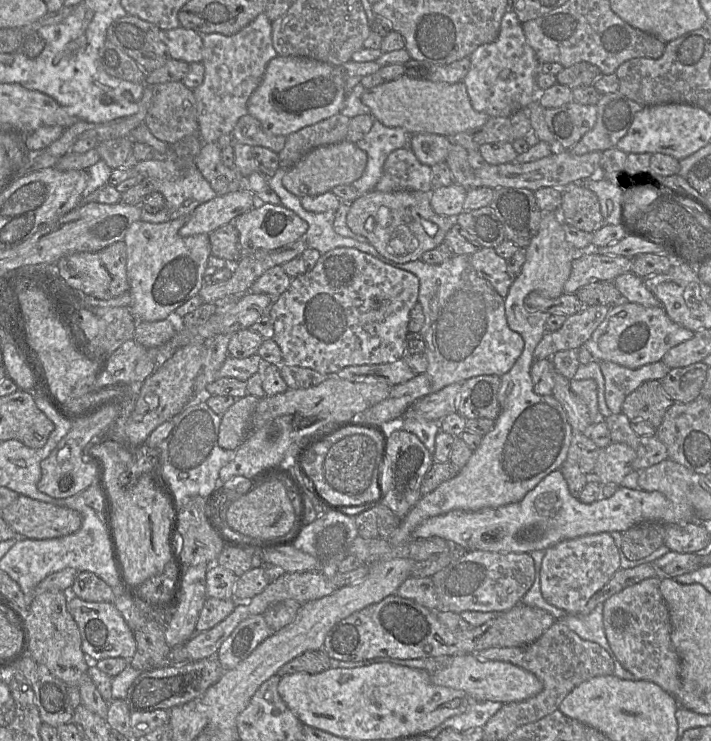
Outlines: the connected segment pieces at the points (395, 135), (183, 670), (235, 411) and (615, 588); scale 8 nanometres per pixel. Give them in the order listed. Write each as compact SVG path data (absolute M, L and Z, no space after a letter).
M374 118L369 133L355 143L367 154L367 164L363 175L351 184L359 196L374 190L382 176L388 155L394 150L407 146L410 135L401 127L387 127Z
M216 656L143 671L128 688L124 700L130 712L169 710L201 697L210 686L219 681L224 672Z
M255 396L239 398L221 416L218 433L218 444L225 450L236 450L251 429L251 417L258 405Z
M654 562L640 564L629 569L620 568L610 580L589 599L586 606L577 615L586 616L597 605L603 604L614 594L645 579L653 577L656 577Z

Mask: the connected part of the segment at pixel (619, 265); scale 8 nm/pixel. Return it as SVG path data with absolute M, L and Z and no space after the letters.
M593 250L579 252L572 261L564 293L575 294L580 287L594 281L613 281L619 275L631 272L631 268L629 257L603 255Z

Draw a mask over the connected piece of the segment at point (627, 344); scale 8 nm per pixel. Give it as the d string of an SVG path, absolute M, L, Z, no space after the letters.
M625 301L611 307L584 346L594 360L635 369L660 361L670 348L691 339L693 335L693 331L672 321L662 306L646 307Z

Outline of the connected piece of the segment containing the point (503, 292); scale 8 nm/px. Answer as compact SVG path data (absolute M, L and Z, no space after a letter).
M481 248L470 255L470 263L477 274L487 280L501 297L507 296L516 278L507 260L497 255L493 248Z

